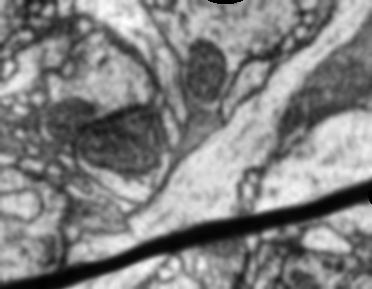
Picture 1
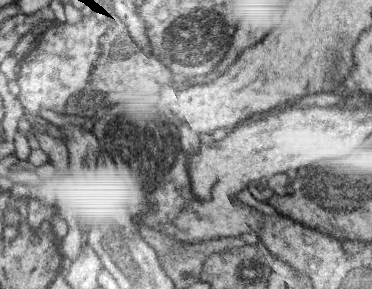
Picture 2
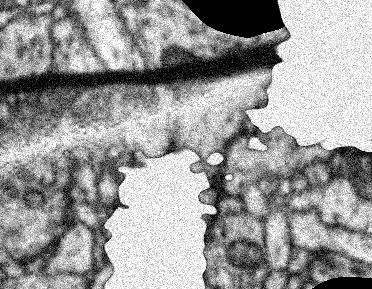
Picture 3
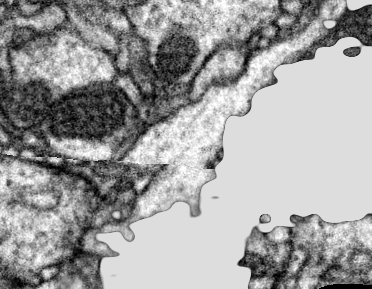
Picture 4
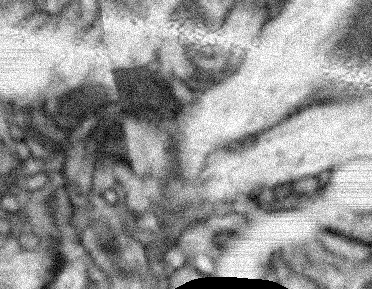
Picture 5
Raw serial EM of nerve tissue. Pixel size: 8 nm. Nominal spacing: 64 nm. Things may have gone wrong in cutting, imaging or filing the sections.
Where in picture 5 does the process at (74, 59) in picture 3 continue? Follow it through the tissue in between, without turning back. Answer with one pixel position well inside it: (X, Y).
(118, 45)

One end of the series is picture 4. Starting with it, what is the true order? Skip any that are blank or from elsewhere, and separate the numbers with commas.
4, 1, 3, 5, 2

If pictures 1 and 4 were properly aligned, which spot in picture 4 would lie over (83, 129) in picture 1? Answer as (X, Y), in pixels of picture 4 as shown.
(50, 108)

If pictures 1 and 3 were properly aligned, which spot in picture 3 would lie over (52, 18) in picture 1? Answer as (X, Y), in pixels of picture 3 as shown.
(21, 6)

